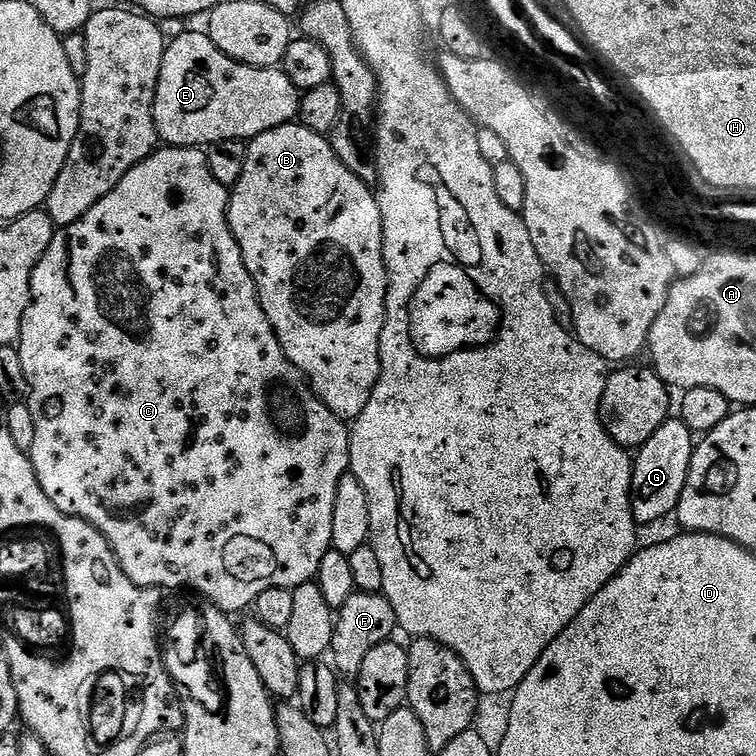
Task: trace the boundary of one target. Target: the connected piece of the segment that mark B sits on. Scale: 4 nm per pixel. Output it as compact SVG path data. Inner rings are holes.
M293 122L283 124L274 130L266 130L253 140L247 141L246 170L242 170L242 178L231 185L228 198L228 225L242 250L242 258L246 262L246 270L256 283L256 293L262 302L262 310L266 310L266 318L270 318L270 326L274 326L274 334L290 362L304 375L312 392L332 413L345 422L355 422L366 410L366 402L370 402L370 394L380 377L380 339L384 329L384 313L388 310L388 271L384 261L384 231L382 230L382 214L380 203L376 200L376 192L369 185L361 182L356 175L334 154L328 136L314 134L304 124Z

